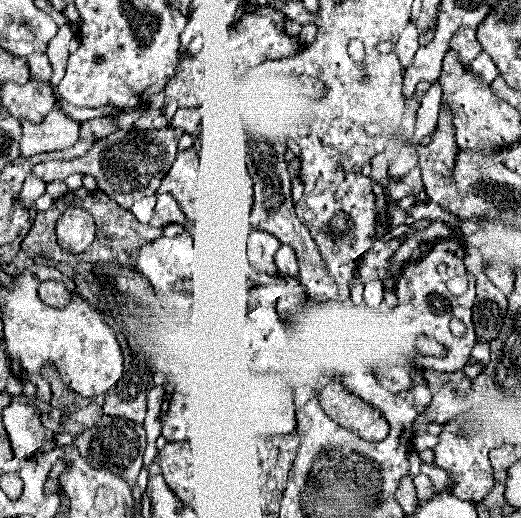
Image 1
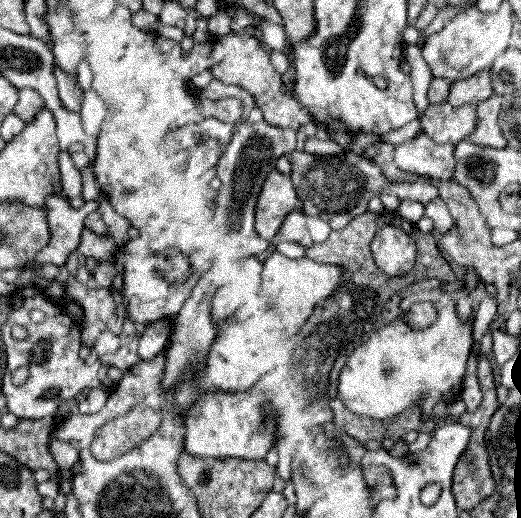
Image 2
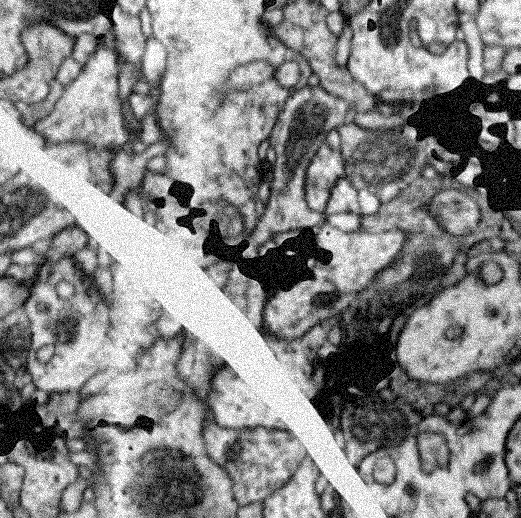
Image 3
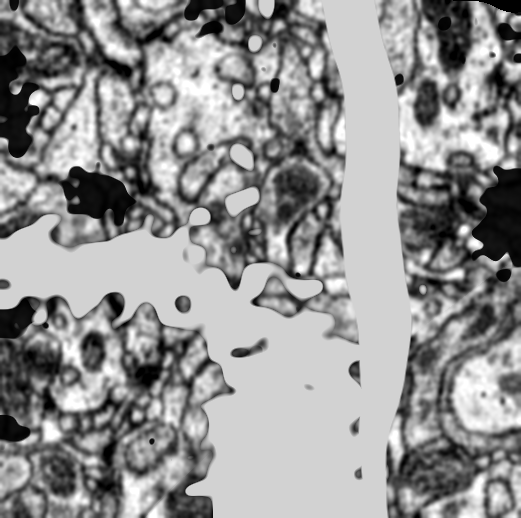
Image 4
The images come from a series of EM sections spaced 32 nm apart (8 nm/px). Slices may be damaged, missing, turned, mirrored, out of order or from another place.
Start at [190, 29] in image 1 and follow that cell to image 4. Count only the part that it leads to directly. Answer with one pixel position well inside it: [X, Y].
[316, 64]

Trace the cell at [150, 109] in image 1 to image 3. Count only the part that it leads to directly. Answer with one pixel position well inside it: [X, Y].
[374, 122]

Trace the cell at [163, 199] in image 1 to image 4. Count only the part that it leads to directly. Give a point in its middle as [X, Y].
[329, 262]

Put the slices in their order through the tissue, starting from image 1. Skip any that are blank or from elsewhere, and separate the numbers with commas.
1, 2, 3, 4

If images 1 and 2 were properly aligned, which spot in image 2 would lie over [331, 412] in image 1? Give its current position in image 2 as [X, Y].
[147, 435]

